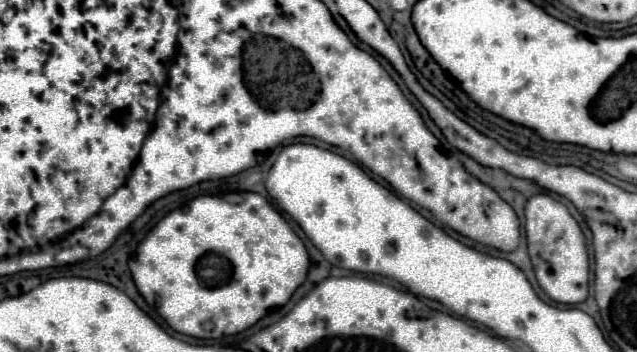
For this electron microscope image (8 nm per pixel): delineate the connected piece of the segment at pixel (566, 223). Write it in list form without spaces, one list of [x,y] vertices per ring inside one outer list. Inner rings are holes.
[[[535,194],[525,202],[525,232],[535,276],[545,294],[559,304],[579,304],[589,292],[589,258],[585,236],[567,206],[549,194]]]

